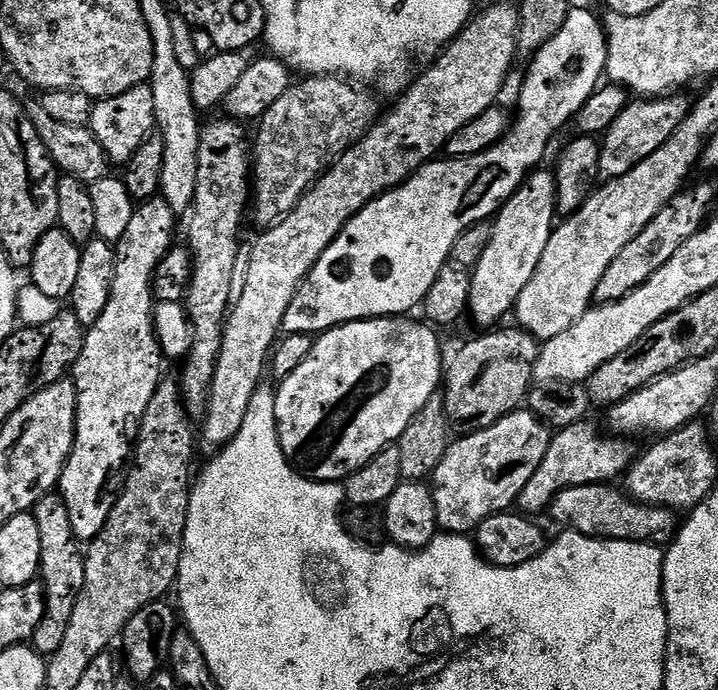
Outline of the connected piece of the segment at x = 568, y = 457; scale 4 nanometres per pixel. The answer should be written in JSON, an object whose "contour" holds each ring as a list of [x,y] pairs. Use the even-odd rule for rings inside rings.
{"contour":[[[581,422],[569,428],[559,429],[553,435],[550,446],[546,450],[546,458],[534,470],[534,478],[522,486],[522,494],[518,501],[518,508],[529,518],[539,517],[539,512],[547,513],[552,507],[554,498],[562,494],[562,490],[574,486],[587,484],[603,484],[615,481],[615,476],[627,473],[634,453],[627,439],[617,438],[615,435],[603,436],[594,425]]]}

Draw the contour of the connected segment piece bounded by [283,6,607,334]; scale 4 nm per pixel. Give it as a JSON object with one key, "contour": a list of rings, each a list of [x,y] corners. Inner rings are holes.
{"contour":[[[580,6],[573,7],[566,22],[562,22],[562,30],[531,57],[532,65],[520,88],[520,117],[511,121],[508,134],[494,147],[477,156],[433,159],[400,187],[384,193],[377,200],[371,200],[357,216],[350,218],[350,222],[338,234],[338,238],[334,238],[322,258],[318,258],[294,294],[290,310],[286,310],[283,331],[288,334],[319,334],[354,320],[400,318],[411,313],[408,312],[411,308],[419,309],[423,305],[426,290],[430,290],[434,278],[438,278],[438,270],[449,263],[454,242],[458,242],[458,234],[495,217],[501,206],[539,165],[536,163],[547,154],[548,143],[555,138],[556,131],[567,120],[569,123],[577,116],[584,103],[596,93],[606,72],[606,54],[607,38],[604,37],[601,17]]]}

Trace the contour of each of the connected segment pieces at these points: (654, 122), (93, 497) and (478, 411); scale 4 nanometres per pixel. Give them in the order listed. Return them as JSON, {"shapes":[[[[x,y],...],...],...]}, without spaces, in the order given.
{"shapes":[[[[669,94],[659,98],[633,99],[614,118],[607,132],[600,140],[600,174],[599,179],[607,182],[622,178],[622,174],[630,174],[638,162],[650,158],[654,150],[658,150],[682,126],[682,122],[692,111],[693,101],[687,100],[684,94]]],[[[162,198],[145,200],[115,245],[116,269],[110,302],[102,318],[87,329],[84,349],[74,369],[76,381],[76,437],[60,476],[58,494],[70,510],[76,539],[91,542],[106,526],[110,510],[124,486],[134,455],[134,437],[154,390],[160,385],[160,367],[166,363],[156,339],[152,279],[167,252],[172,251],[178,214]]],[[[501,327],[499,330],[488,330],[483,334],[476,334],[480,336],[474,337],[469,344],[462,345],[457,350],[452,365],[449,368],[447,365],[442,376],[442,395],[448,422],[453,429],[461,428],[459,431],[464,434],[478,432],[498,422],[506,414],[517,411],[527,401],[529,391],[534,384],[534,366],[538,362],[540,344],[535,336],[531,336],[523,328],[511,327]]]]}

